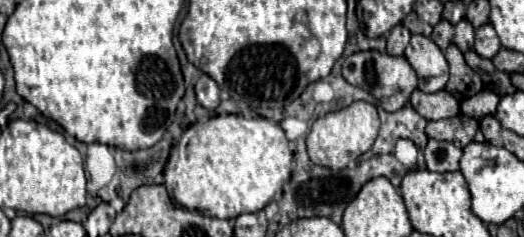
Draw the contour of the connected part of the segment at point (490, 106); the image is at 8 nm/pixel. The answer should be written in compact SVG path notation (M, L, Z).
M481 91L461 103L461 113L473 119L483 119L487 115L493 115L499 105L499 95L493 91Z

